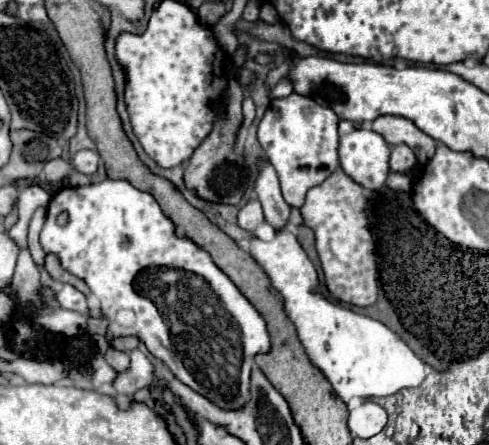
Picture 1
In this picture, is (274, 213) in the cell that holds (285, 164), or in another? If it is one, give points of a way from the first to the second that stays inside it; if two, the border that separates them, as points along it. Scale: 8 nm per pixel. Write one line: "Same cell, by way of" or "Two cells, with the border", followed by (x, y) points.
Two cells, with the border (267, 159), (276, 169), (284, 200), (291, 207)

